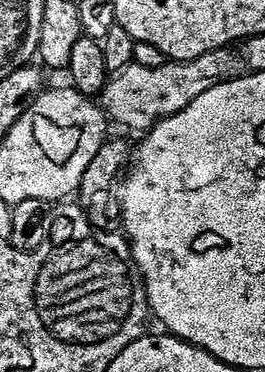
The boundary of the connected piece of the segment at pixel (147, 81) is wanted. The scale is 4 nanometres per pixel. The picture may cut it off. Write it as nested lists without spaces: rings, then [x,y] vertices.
[[[220,47],[194,59],[167,61],[159,65],[159,69],[147,69],[132,62],[106,82],[99,96],[100,106],[112,122],[114,119],[115,122],[137,131],[136,133],[144,133],[157,120],[179,113],[179,109],[191,105],[191,101],[195,101],[199,93],[232,78],[241,67],[238,54],[232,51],[232,48]]]

